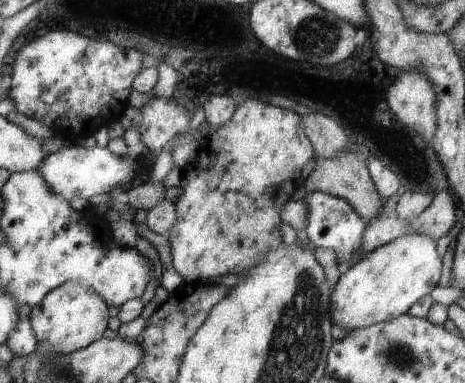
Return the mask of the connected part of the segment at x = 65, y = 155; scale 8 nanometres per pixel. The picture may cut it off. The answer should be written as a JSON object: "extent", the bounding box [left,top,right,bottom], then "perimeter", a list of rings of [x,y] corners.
{"extent":[37,143,138,200],"perimeter":[[[73,143],[66,148],[60,148],[57,152],[47,154],[37,171],[41,173],[52,191],[64,200],[73,197],[88,199],[94,194],[110,193],[114,187],[122,187],[122,184],[130,181],[138,163],[138,160],[134,160],[135,162],[132,162],[128,156],[116,156],[107,148],[98,146],[86,148]]]}

